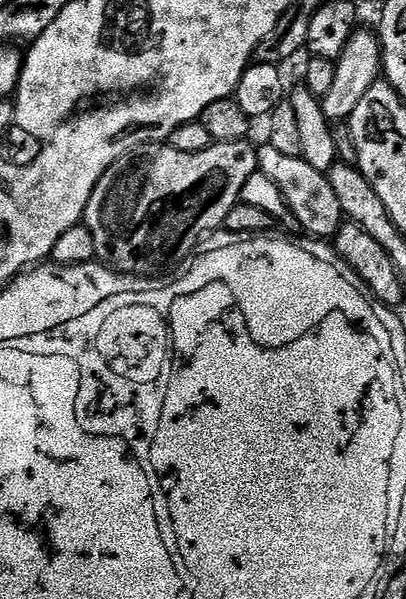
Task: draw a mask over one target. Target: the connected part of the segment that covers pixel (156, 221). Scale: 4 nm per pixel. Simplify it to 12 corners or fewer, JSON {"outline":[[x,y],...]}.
{"outline":[[248,140],[153,144],[86,204],[95,257],[159,278],[225,225]]}

